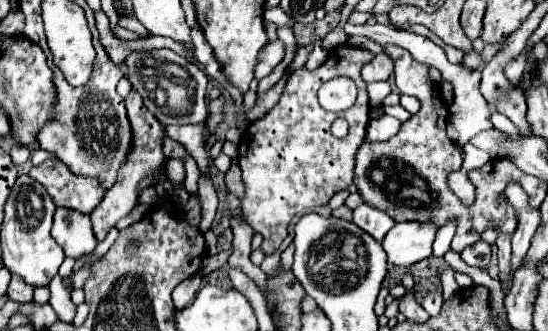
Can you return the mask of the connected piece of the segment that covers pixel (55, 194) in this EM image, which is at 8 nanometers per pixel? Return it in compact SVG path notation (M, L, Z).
M47 159L45 163L33 167L29 175L45 185L57 207L75 209L85 215L89 215L107 193L95 177L75 175L57 159Z

